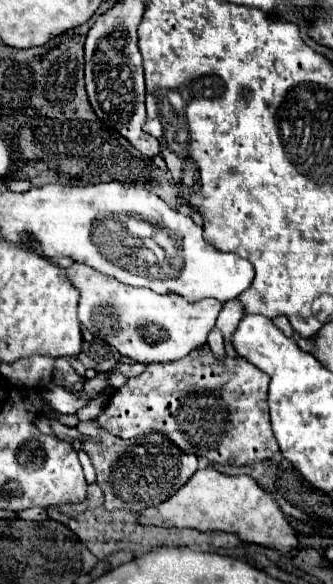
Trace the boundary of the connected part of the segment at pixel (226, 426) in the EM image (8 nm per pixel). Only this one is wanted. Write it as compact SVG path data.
M208 344L174 362L152 362L140 376L116 390L96 418L118 438L134 438L152 430L164 432L178 448L204 456L212 464L254 464L278 458L280 450L268 416L270 376L246 358L214 358Z

